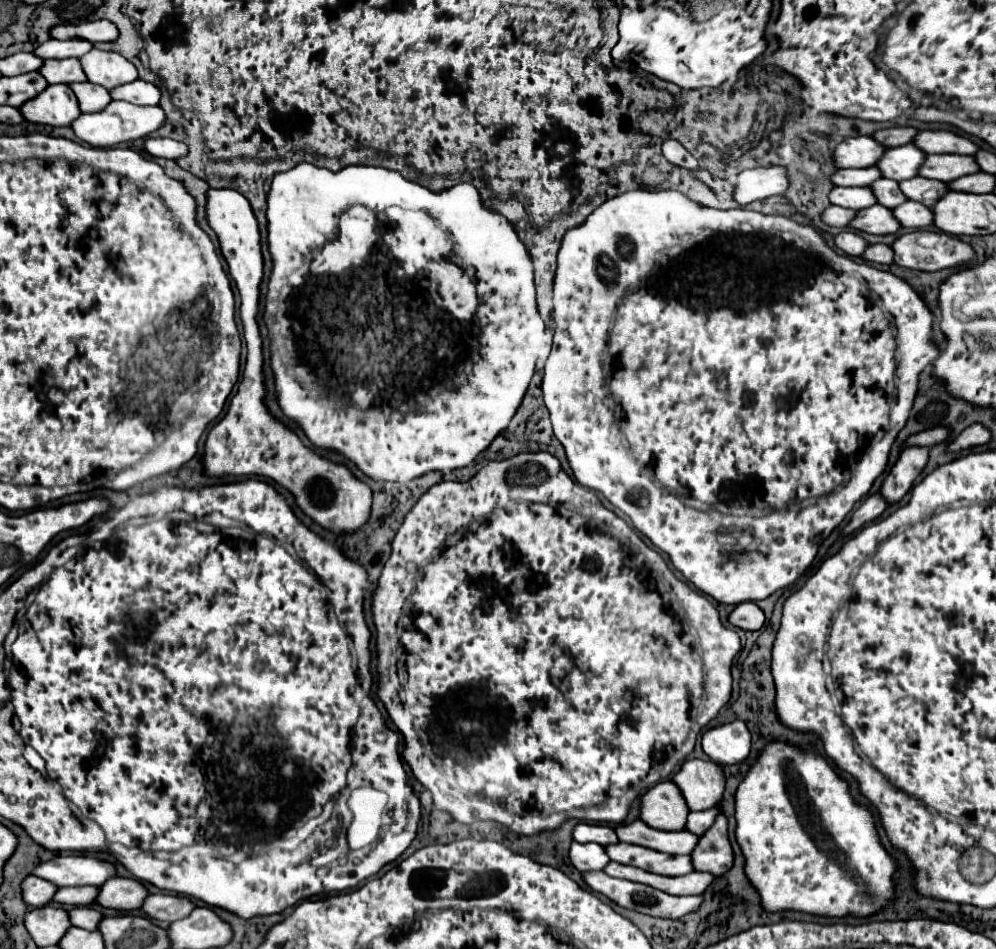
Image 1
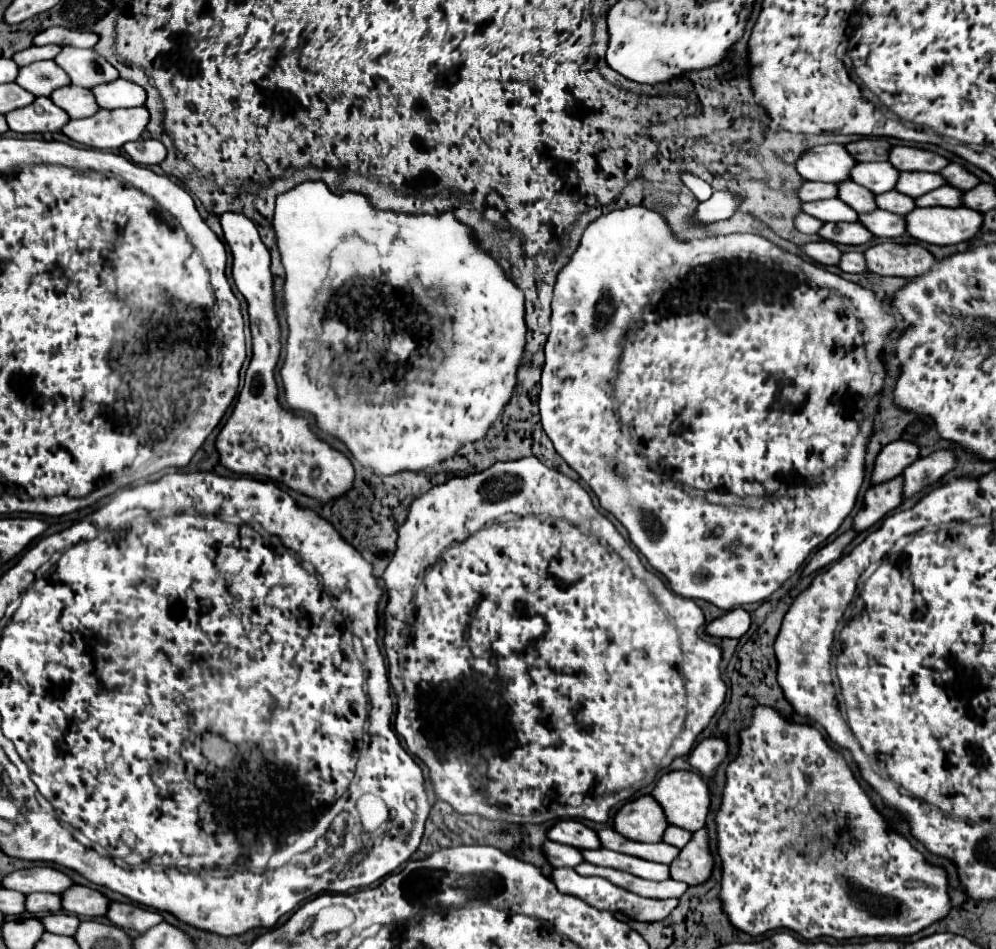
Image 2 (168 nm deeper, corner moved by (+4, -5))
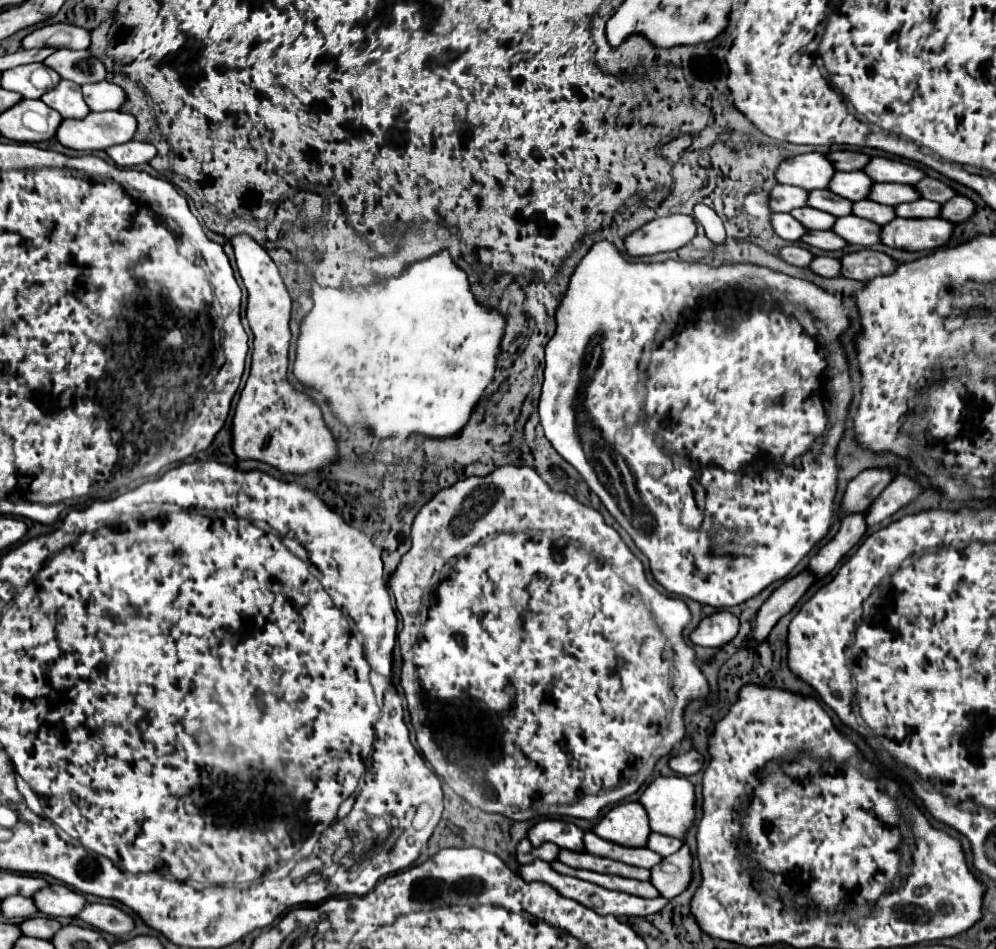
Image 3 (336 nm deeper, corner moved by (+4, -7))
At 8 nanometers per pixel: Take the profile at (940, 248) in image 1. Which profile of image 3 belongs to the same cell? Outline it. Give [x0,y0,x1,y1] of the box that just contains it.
[843,249,901,281]

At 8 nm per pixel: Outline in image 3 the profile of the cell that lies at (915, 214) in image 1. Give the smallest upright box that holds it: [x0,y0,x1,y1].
[833,215,881,245]

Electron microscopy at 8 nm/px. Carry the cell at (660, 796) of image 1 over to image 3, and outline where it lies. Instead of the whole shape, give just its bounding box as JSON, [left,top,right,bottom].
[593,801,651,847]

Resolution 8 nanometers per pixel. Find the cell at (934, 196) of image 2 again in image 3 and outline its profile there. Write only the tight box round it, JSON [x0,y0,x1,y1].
[895,199,941,217]

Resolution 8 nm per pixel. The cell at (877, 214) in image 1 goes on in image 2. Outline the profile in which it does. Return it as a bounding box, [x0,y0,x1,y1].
[817,223,873,245]

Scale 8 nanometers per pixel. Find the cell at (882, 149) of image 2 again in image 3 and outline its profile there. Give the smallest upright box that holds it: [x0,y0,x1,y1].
[827,151,871,171]

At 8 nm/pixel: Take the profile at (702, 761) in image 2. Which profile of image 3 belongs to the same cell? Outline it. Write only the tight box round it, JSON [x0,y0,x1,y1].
[669,749,703,775]

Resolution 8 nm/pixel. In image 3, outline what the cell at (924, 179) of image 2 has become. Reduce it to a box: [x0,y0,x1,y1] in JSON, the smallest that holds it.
[869,183,921,205]

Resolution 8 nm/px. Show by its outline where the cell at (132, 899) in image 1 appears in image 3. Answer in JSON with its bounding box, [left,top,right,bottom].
[33,885,87,917]

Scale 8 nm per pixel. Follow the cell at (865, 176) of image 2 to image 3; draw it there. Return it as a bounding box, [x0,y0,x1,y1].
[829,171,873,201]

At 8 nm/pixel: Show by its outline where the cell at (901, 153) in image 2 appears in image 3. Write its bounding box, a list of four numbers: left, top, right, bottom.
[865,157,925,185]

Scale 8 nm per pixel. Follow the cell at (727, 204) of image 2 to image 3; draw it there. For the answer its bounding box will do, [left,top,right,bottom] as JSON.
[625,215,697,257]

